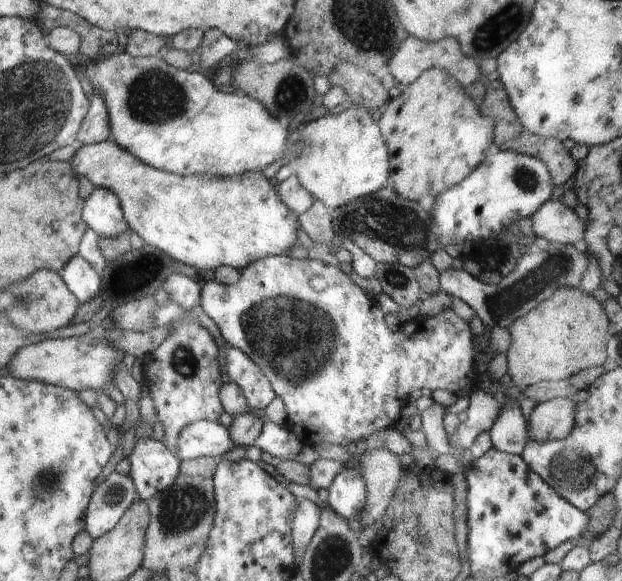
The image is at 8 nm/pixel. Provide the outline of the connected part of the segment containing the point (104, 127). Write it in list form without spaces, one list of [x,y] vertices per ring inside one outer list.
[[[95,92],[85,116],[84,122],[78,131],[77,139],[82,145],[98,144],[112,139],[110,121],[104,99]]]

